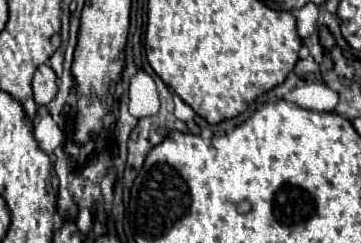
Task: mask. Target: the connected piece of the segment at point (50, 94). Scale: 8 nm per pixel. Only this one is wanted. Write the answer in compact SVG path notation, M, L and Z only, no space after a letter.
M42 63L34 71L32 87L34 87L34 101L36 101L36 105L48 105L56 97L56 91L58 91L56 73L52 71L50 65Z

